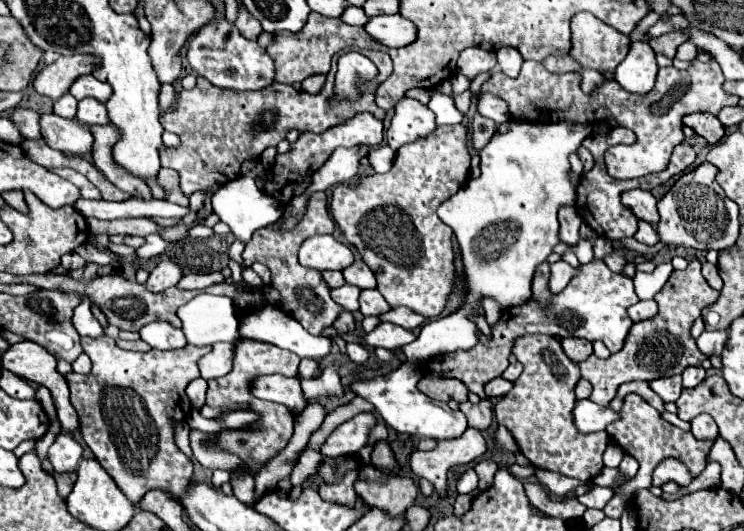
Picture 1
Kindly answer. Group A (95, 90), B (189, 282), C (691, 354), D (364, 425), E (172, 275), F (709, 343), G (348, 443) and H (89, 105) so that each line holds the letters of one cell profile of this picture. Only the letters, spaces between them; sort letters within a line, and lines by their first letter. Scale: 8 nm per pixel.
A
B
C
D G
E
F
H

